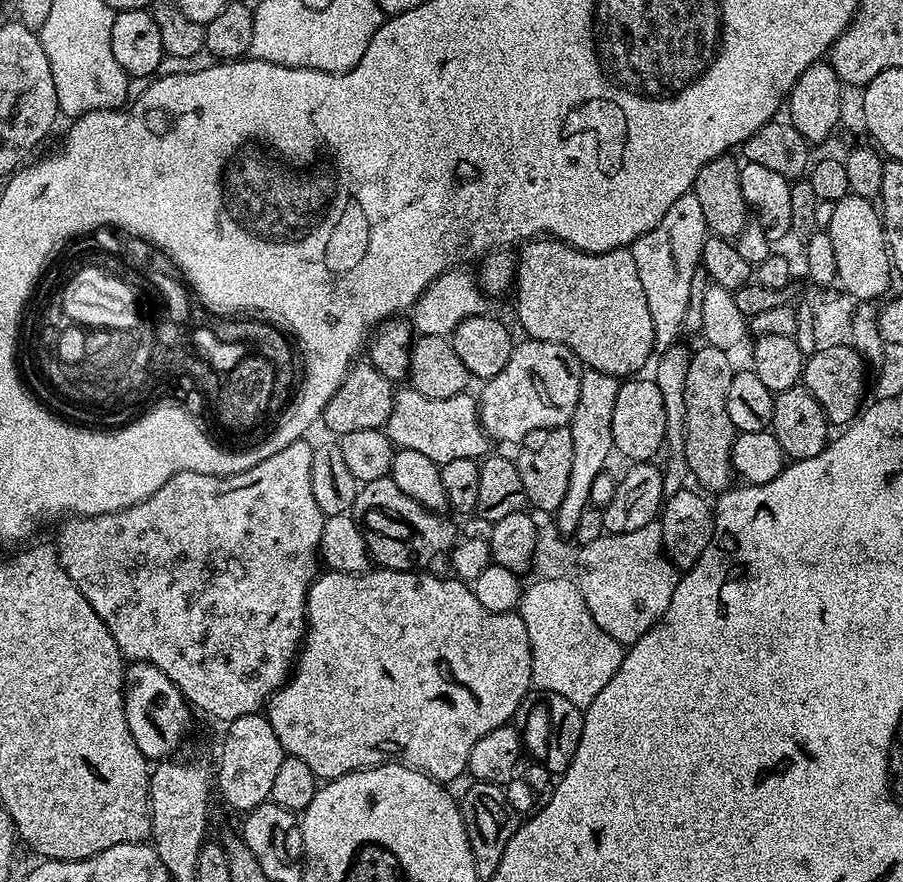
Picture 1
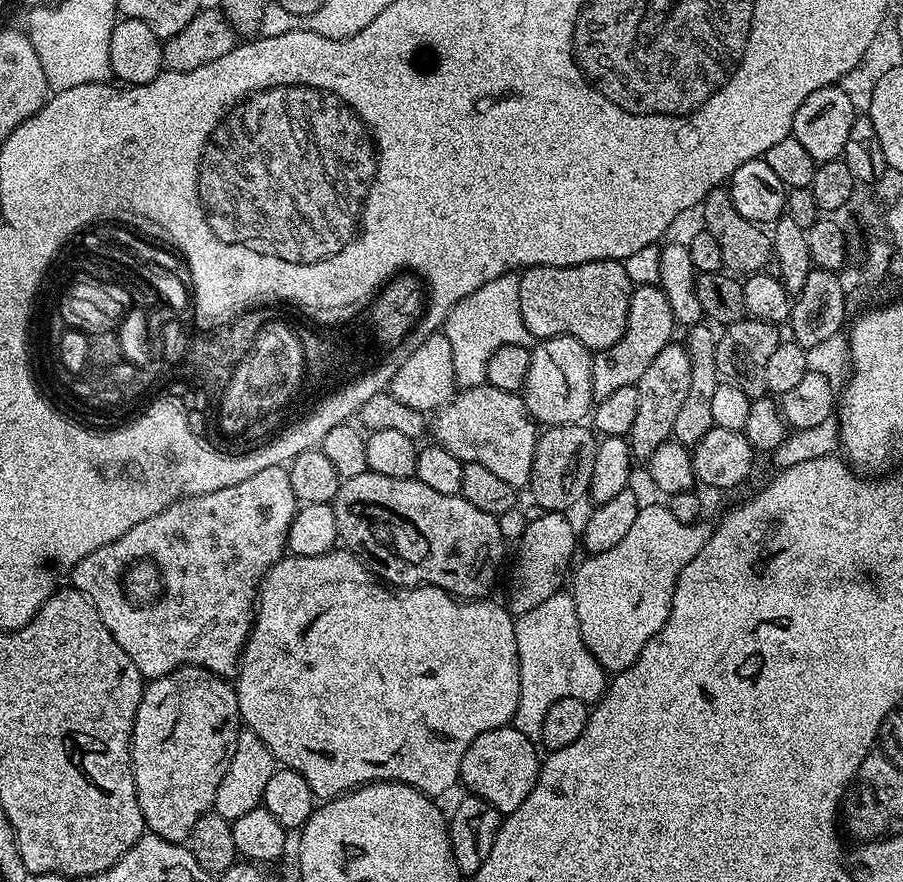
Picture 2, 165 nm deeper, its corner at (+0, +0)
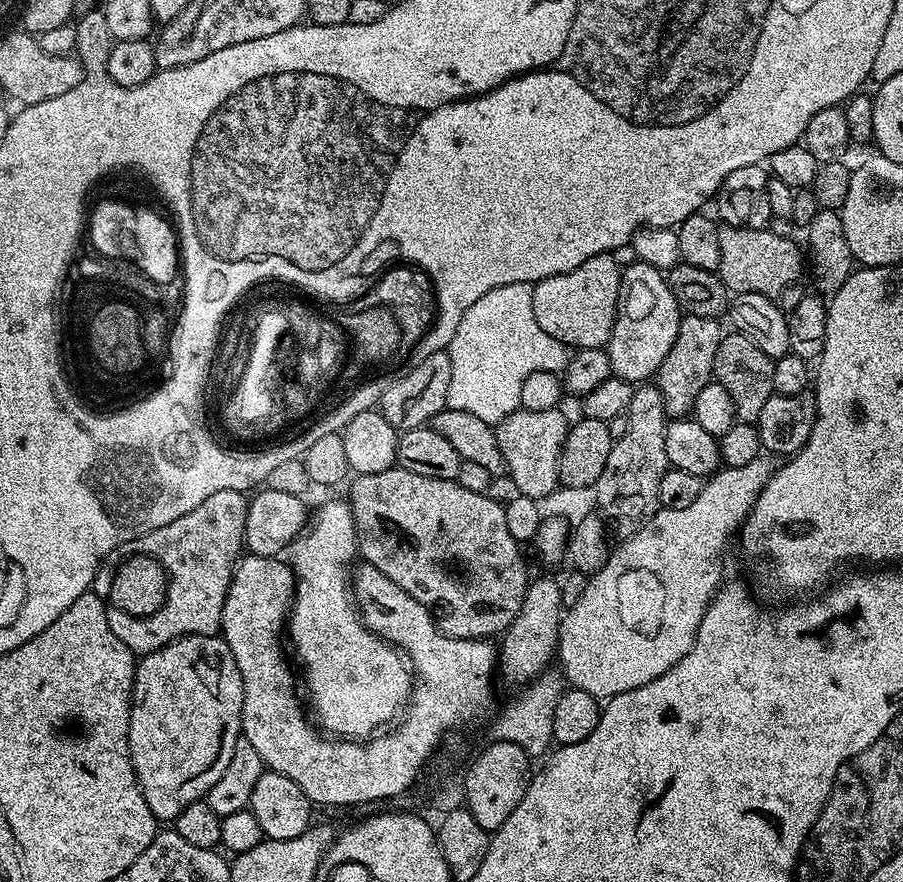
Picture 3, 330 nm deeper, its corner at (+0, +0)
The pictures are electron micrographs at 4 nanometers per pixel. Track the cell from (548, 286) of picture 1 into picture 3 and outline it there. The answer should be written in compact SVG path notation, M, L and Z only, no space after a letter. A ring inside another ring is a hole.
M603 252L590 258L590 262L582 262L578 270L540 280L532 289L538 326L572 350L604 348L616 321L621 271L622 266L614 262L612 255Z

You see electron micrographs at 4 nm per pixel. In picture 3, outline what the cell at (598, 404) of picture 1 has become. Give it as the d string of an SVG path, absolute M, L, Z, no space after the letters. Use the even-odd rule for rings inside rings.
M649 264L627 265L620 273L616 321L606 345L613 377L627 380L633 386L651 381L662 362L666 362L674 338L678 338L681 319L682 309L670 290L665 273Z

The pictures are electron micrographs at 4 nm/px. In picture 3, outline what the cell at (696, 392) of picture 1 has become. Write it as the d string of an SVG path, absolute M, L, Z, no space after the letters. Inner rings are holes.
M685 315L678 326L678 338L674 338L674 346L670 346L670 354L666 354L666 362L662 362L659 372L654 377L655 387L664 396L664 413L669 418L684 418L691 413L702 386L713 383L712 363L714 354L718 354L718 346L722 329L719 319L698 318Z

